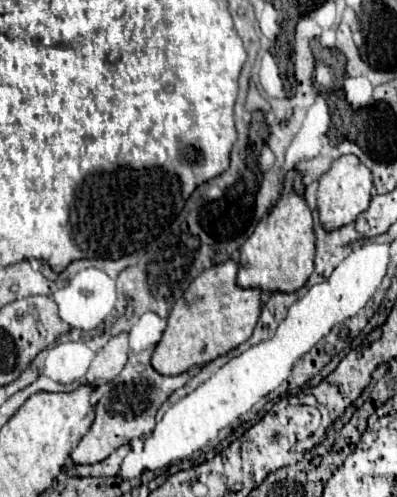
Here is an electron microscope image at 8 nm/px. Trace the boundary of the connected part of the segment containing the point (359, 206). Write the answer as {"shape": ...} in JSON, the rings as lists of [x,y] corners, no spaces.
{"shape":[[[344,155],[334,161],[318,181],[318,215],[324,229],[340,229],[340,225],[352,223],[364,209],[368,209],[372,197],[372,173],[354,155]]]}

